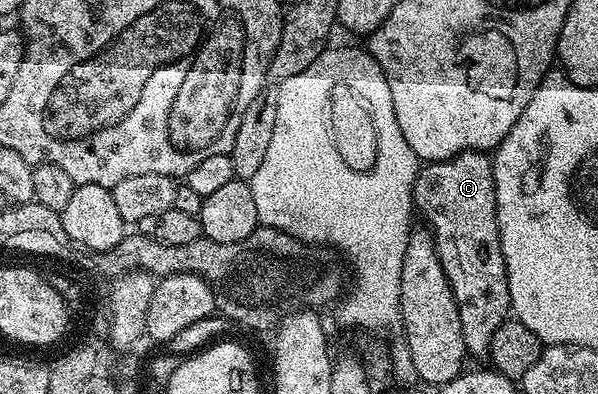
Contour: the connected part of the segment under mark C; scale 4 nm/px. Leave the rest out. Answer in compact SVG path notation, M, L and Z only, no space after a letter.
M462 152L452 160L427 162L418 169L415 178L413 204L424 216L426 223L435 237L437 254L441 258L441 266L451 283L451 289L457 302L457 310L461 314L461 334L465 338L468 357L486 357L491 351L493 334L497 334L497 326L508 319L511 312L511 295L509 294L509 278L505 258L501 250L499 223L497 222L497 206L495 205L495 166L492 157L486 152Z

